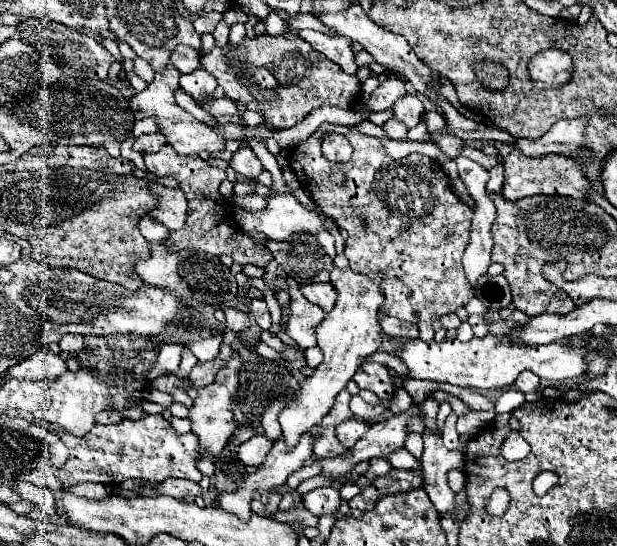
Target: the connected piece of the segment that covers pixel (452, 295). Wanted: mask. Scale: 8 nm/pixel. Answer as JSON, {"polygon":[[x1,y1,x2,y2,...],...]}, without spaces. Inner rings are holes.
{"polygon":[[323,123,312,137,308,137,290,151,290,167,296,173,300,185,308,189,316,205,326,215,330,215,340,229,348,231,344,253,350,261,350,269,354,273,364,273,366,277,372,277,372,281,380,277,380,289,384,293,384,305,380,305,380,313,410,323,434,323,442,315,462,307,474,295,474,289,472,285,468,285,462,269,462,253,470,241,472,207,464,205,452,193,450,179,436,161,420,153,412,153,400,161,394,161,376,137,362,135,356,129,341,125],[327,133,340,133,348,137,350,145,354,147,348,163,336,163,324,157,320,145,322,137],[332,169,346,171,348,181,344,187,336,187,334,183,330,183,328,173]]}

